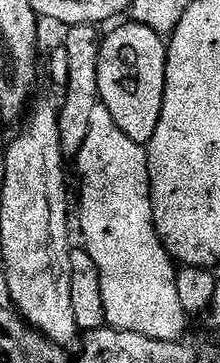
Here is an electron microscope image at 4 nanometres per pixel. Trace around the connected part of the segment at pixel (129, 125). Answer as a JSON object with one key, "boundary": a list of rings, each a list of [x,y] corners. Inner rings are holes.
{"boundary":[[[129,20],[126,26],[104,35],[99,56],[100,105],[111,112],[115,124],[131,136],[131,140],[148,144],[159,128],[165,95],[165,55],[167,42],[162,35],[143,24]]]}

